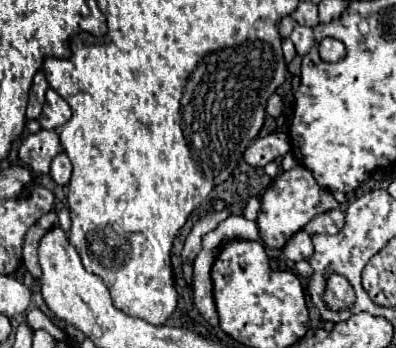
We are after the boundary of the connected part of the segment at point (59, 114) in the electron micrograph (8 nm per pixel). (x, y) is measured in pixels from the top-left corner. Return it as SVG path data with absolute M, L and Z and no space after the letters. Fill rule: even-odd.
M52 88L46 90L46 104L42 108L42 116L38 118L38 122L42 124L42 128L46 130L56 130L62 124L66 124L72 116L70 106L66 104L66 100Z

